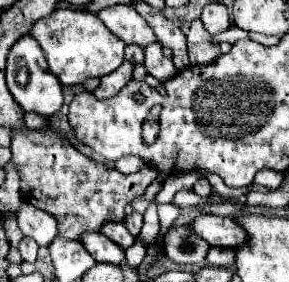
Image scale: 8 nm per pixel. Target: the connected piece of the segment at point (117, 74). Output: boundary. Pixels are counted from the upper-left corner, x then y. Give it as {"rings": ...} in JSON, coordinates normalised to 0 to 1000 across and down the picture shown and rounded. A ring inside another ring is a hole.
{"rings":[[[433,216],[412,245],[398,245],[391,259],[377,259],[349,280],[349,301],[343,301],[343,316],[329,316],[329,337],[356,344],[356,351],[405,337],[419,323],[419,309],[460,273],[460,245],[467,245],[467,230],[453,230],[453,216]]]}

